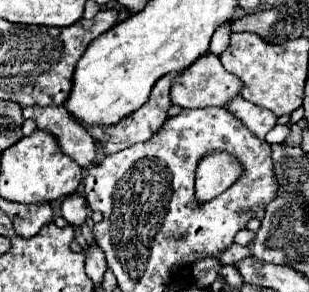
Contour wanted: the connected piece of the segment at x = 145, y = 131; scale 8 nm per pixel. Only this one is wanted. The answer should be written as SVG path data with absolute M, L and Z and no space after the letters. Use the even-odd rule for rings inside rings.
M170 73L170 75L164 75L162 79L158 79L154 89L152 89L152 93L150 93L150 99L140 109L136 109L134 113L130 113L124 119L120 119L116 125L110 125L110 127L102 127L102 125L86 127L88 133L100 143L100 147L102 147L102 151L106 155L116 153L116 151L120 151L124 147L130 147L134 143L146 141L162 127L162 123L168 119L168 109L172 105L172 101L170 101L170 87L172 87L172 81L176 81L178 77L180 77L180 73Z

